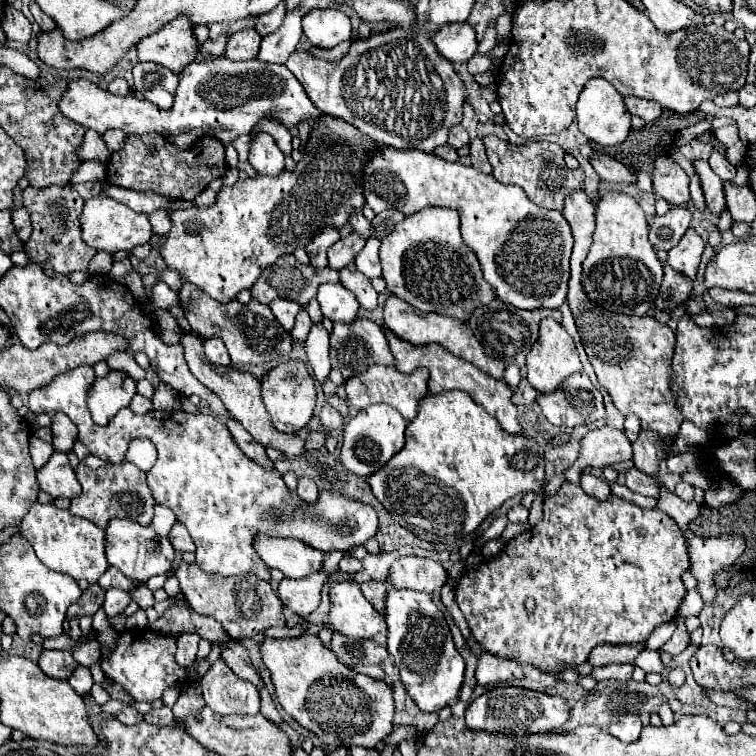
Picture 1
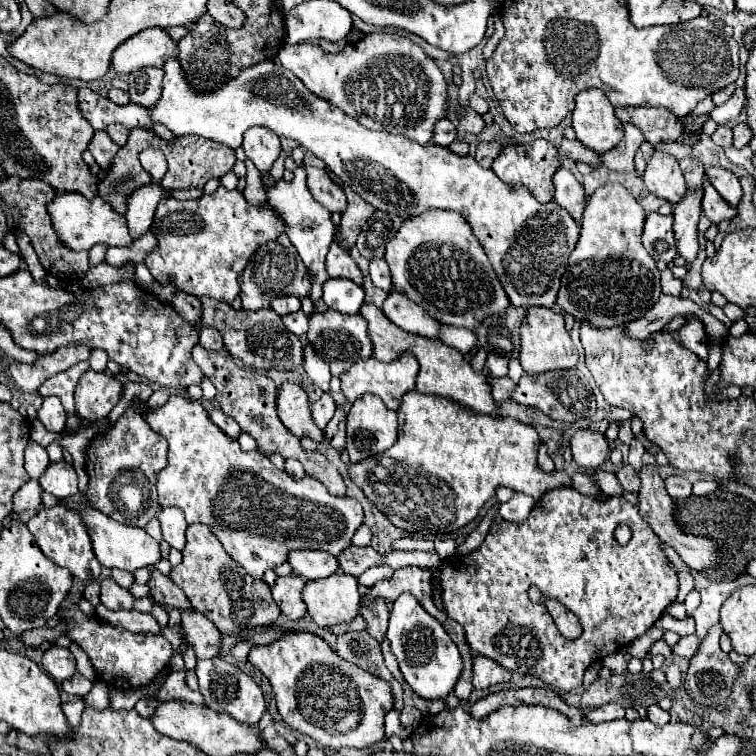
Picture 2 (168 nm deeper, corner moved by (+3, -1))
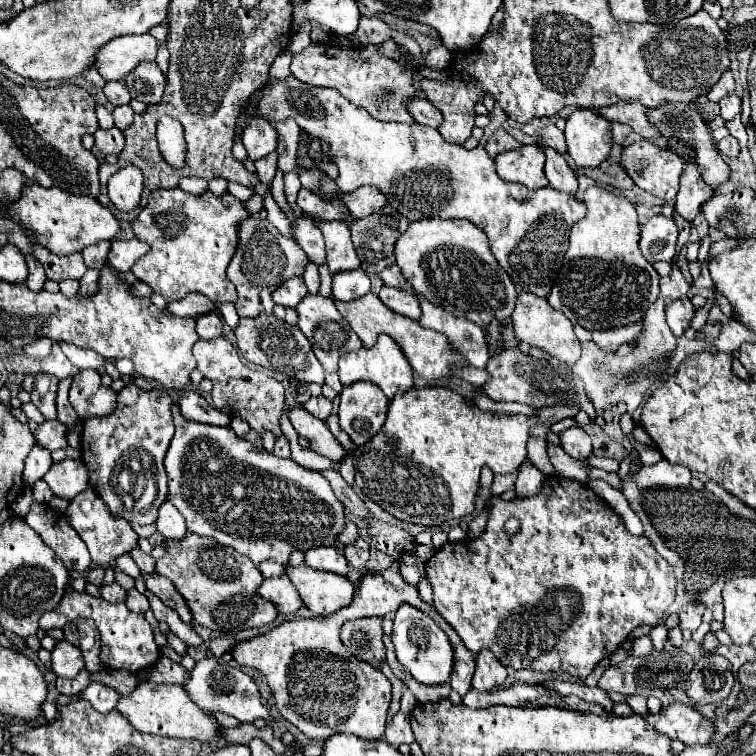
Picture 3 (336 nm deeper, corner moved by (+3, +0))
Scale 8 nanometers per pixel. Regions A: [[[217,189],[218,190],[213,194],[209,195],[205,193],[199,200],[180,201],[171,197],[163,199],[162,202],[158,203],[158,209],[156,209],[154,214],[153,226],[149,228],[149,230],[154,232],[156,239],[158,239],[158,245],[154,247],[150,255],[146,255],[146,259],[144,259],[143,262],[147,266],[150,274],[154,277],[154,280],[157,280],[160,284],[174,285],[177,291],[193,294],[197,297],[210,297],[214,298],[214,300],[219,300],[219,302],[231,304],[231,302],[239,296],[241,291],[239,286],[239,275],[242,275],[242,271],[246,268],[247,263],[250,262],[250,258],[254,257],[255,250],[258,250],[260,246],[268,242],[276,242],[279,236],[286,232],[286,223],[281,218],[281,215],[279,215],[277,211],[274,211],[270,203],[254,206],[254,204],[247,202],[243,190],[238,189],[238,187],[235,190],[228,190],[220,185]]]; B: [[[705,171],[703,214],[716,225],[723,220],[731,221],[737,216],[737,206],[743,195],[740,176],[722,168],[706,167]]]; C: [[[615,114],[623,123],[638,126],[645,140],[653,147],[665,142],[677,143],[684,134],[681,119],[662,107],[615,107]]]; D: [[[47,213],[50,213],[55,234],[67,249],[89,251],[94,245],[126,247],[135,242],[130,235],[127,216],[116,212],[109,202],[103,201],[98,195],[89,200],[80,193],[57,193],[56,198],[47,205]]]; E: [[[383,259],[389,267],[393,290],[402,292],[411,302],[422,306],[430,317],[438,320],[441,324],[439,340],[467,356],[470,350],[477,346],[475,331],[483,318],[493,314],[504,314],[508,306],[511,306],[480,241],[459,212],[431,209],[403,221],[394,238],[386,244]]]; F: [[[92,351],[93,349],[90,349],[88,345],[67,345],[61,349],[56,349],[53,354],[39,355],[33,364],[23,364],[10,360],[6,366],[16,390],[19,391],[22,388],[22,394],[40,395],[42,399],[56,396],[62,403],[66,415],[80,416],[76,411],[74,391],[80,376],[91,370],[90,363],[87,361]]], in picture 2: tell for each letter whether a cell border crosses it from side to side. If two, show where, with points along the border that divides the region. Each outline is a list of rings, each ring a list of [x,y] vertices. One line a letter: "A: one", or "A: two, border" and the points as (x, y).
A: one
B: two, border (706, 175), (713, 188), (730, 205), (736, 208)
C: one
D: one
E: two, border (441, 325), (465, 327), (474, 331)
F: two, border (86, 361), (77, 361), (66, 369), (50, 375), (37, 388), (36, 394)

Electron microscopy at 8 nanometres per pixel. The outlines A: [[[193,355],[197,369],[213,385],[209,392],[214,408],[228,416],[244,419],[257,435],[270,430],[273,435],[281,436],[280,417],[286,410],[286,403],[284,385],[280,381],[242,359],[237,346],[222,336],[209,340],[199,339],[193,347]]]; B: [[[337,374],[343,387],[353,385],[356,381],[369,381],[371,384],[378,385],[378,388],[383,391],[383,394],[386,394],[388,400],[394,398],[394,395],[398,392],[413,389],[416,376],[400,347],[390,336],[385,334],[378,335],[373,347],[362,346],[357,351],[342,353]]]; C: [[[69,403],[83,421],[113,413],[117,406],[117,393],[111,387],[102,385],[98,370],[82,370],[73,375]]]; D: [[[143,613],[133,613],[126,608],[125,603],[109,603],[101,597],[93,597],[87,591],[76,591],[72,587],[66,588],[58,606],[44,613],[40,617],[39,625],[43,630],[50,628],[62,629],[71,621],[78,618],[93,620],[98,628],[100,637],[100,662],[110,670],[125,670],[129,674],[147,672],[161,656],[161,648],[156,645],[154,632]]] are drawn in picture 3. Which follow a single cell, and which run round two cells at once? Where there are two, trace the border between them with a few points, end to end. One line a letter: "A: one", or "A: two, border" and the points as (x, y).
A: one
B: one
C: one
D: one

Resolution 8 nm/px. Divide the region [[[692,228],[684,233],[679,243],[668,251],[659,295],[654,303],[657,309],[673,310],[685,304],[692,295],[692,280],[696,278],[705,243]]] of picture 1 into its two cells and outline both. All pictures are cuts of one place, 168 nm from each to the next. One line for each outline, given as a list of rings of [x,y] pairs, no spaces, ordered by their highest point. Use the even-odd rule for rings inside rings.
[[[689,228],[684,233],[679,243],[668,251],[668,259],[666,264],[669,264],[673,270],[678,271],[689,279],[694,280],[700,262],[703,256],[705,243],[692,228]]]
[[[662,264],[664,272],[659,295],[654,303],[657,309],[673,310],[685,304],[692,295],[692,280],[673,270],[669,264]]]

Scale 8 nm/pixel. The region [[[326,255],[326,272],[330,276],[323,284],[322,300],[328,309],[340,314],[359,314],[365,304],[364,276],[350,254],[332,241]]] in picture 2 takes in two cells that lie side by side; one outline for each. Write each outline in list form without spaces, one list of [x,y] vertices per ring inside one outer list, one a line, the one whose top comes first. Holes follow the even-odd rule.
[[[332,241],[330,245],[330,251],[326,255],[326,272],[329,278],[332,279],[348,279],[352,282],[358,283],[358,285],[363,286],[362,282],[364,276],[354,259],[351,258],[350,254],[340,246],[338,246],[337,241]]]
[[[328,278],[323,284],[322,300],[328,309],[340,314],[359,314],[365,304],[363,286],[348,279]]]

